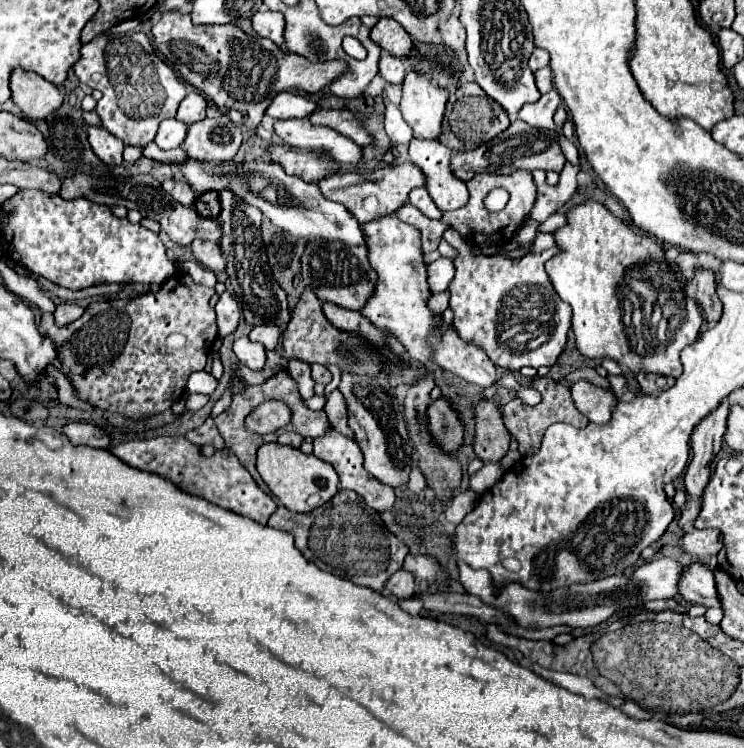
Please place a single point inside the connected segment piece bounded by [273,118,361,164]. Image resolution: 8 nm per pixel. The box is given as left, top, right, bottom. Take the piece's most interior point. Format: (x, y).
(299, 134)

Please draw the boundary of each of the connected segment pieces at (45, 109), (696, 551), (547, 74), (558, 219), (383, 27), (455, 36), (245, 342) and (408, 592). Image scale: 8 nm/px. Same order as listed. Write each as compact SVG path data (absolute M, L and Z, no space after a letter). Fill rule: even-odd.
M13 70L11 90L13 102L31 120L41 120L47 114L53 114L55 110L61 108L65 98L57 86L53 86L39 74L27 70Z
M689 530L681 538L681 548L693 558L709 558L721 550L719 530Z
M545 66L545 68L537 70L537 72L535 72L535 81L540 93L542 95L547 94L547 92L553 88L553 76L551 76L551 68L549 68L549 66Z
M556 212L545 222L540 224L537 232L554 232L555 230L562 228L566 223L566 216L563 213Z
M381 18L371 28L371 38L375 44L379 44L385 52L397 58L409 58L413 52L413 42L405 28L399 22L393 22L389 18Z
M451 14L449 22L441 24L441 36L443 36L443 44L451 48L455 54L465 52L465 30L457 22L457 14Z
M237 338L233 344L233 352L237 354L239 362L251 370L261 370L267 360L265 346L251 342L249 338Z
M399 570L397 574L393 574L385 586L387 586L387 590L389 590L397 600L413 598L413 596L417 594L417 590L415 590L415 578L413 578L413 574L407 572L407 570Z

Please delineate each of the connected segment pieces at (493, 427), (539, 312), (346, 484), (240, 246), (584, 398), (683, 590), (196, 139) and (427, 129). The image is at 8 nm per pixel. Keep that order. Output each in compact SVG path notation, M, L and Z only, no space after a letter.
M481 400L475 408L477 430L475 430L475 454L483 462L497 464L509 450L509 432L503 426L503 418L493 400Z
M445 230L443 240L447 240L453 248L459 250L459 256L455 258L455 278L449 284L451 300L449 308L453 310L453 326L457 334L469 342L485 350L485 354L501 368L507 370L519 370L523 366L553 366L559 358L559 354L565 348L567 332L571 328L571 310L569 304L565 304L555 288L551 286L551 280L545 272L545 262L559 252L555 250L543 250L543 252L527 252L519 258L501 258L501 256L473 256L469 242L457 234L457 230Z
M329 430L329 432L331 432L329 436L321 436L321 438L315 438L313 440L313 446L315 446L313 454L319 460L331 464L337 470L337 474L339 474L339 488L341 490L353 490L353 492L357 492L359 496L363 496L363 500L367 502L367 506L375 508L377 512L391 510L393 504L395 504L395 490L391 486L379 482L377 478L371 478L371 474L363 468L361 448L357 446L357 442L351 440L351 438L345 438L341 434L337 434L335 430Z
M229 188L219 190L219 202L221 202L221 212L217 218L221 226L219 248L223 252L223 258L227 260L225 272L229 274L231 290L233 290L235 300L241 306L245 322L251 326L265 324L265 322L287 324L289 322L287 294L285 290L281 290L267 262L267 252L265 252L263 238L261 238L261 218L263 218L261 210L243 202L243 198L239 198Z
M579 380L571 386L571 396L581 414L595 424L607 424L617 406L615 394L607 388L597 388L585 380Z
M705 562L687 564L677 582L679 596L701 606L719 606L713 572Z
M227 114L205 118L189 126L181 148L189 158L201 162L227 162L241 146L241 128Z
M407 72L403 80L401 114L403 120L413 128L415 138L435 140L441 132L441 120L445 112L449 92L437 86L421 72Z

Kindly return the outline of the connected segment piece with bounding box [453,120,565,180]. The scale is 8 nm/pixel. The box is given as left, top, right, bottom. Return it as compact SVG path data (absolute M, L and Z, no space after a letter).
M515 120L511 126L501 132L493 142L481 144L471 152L455 152L453 156L453 174L461 180L469 180L475 172L491 172L491 174L511 174L515 170L555 170L561 172L565 166L565 156L559 146L557 132L551 130L533 130L533 126L525 126L525 122Z

